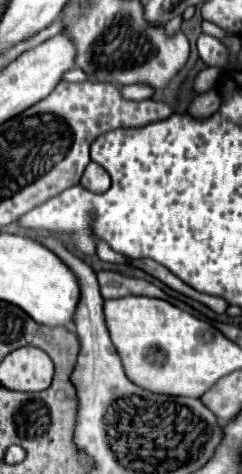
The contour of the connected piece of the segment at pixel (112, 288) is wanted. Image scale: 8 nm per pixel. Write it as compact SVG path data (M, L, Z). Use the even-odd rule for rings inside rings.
M110 270L98 272L98 284L100 284L102 298L124 298L124 296L130 296L130 294L164 298L164 292L158 286L154 286L146 280L130 278L130 276L118 274L118 272L110 272Z

